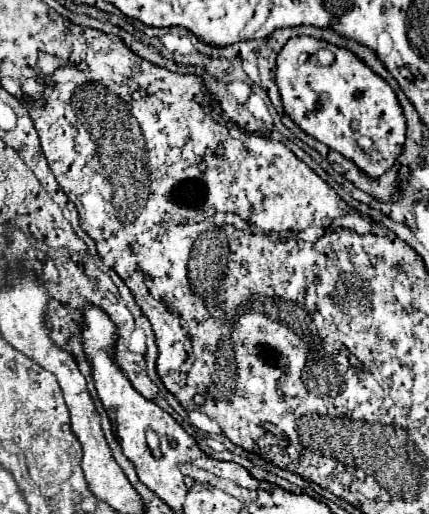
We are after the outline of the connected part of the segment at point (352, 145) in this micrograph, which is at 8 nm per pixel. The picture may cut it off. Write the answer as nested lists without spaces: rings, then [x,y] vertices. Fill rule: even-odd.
[[[299,36],[291,38],[279,52],[277,86],[283,108],[303,132],[342,154],[369,178],[379,178],[387,172],[403,152],[405,118],[391,86],[367,68],[353,52],[333,44]],[[303,54],[335,54],[333,66],[317,66],[315,60],[301,60]]]

